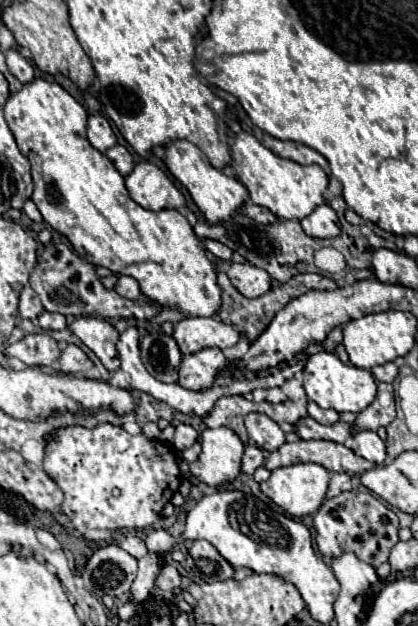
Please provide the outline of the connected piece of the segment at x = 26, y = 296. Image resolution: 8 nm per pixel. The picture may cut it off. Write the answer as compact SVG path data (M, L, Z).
M29 285L23 287L21 291L21 301L19 301L19 315L23 319L31 319L35 321L39 317L39 313L43 311L43 305L39 301L39 295L35 293L35 289L31 289Z

